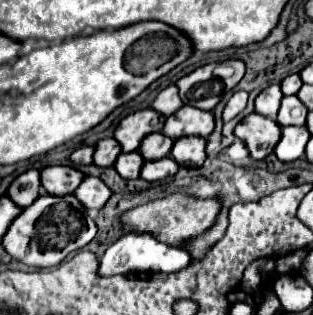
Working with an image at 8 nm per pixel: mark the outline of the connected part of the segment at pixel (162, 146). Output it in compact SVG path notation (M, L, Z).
M161 132L159 134L149 134L139 152L145 156L145 160L161 160L165 156L169 156L173 150L173 140L169 136L163 136Z

